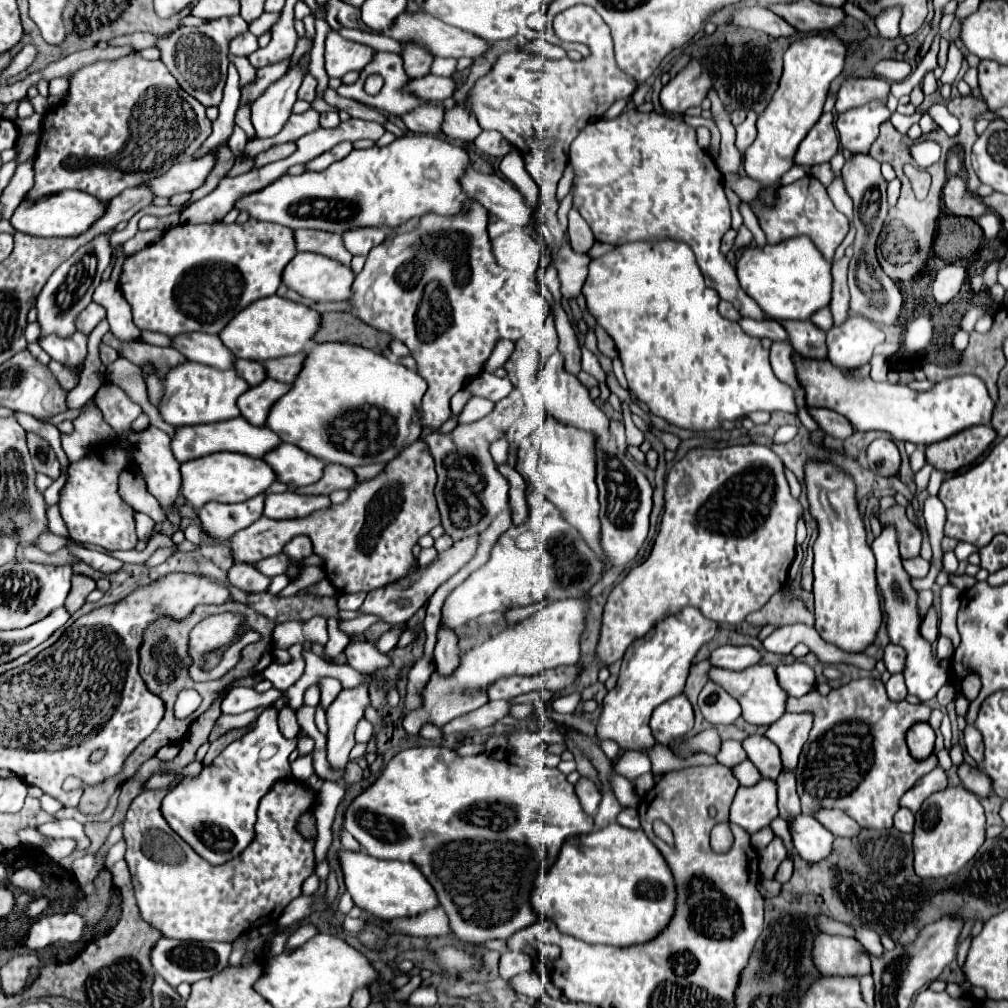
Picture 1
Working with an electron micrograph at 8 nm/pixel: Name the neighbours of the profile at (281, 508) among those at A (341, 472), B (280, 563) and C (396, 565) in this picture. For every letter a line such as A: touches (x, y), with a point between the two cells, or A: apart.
A: touches (308, 494)
B: apart
C: touches (295, 518)

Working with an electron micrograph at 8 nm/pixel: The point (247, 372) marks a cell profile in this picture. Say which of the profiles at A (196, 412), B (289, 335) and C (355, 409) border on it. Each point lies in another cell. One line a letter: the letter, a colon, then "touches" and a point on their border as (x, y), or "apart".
A: touches (242, 378)
B: touches (251, 359)
C: apart

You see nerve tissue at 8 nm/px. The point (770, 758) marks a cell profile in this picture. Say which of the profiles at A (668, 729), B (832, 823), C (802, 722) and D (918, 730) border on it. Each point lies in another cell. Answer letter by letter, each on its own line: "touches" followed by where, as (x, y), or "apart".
A: apart
B: apart
C: touches (777, 748)
D: apart

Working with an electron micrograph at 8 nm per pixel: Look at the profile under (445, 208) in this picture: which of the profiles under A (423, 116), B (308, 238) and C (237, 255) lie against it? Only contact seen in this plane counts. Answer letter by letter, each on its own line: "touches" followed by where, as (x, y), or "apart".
A: touches (424, 133)
B: touches (317, 229)
C: touches (272, 222)

